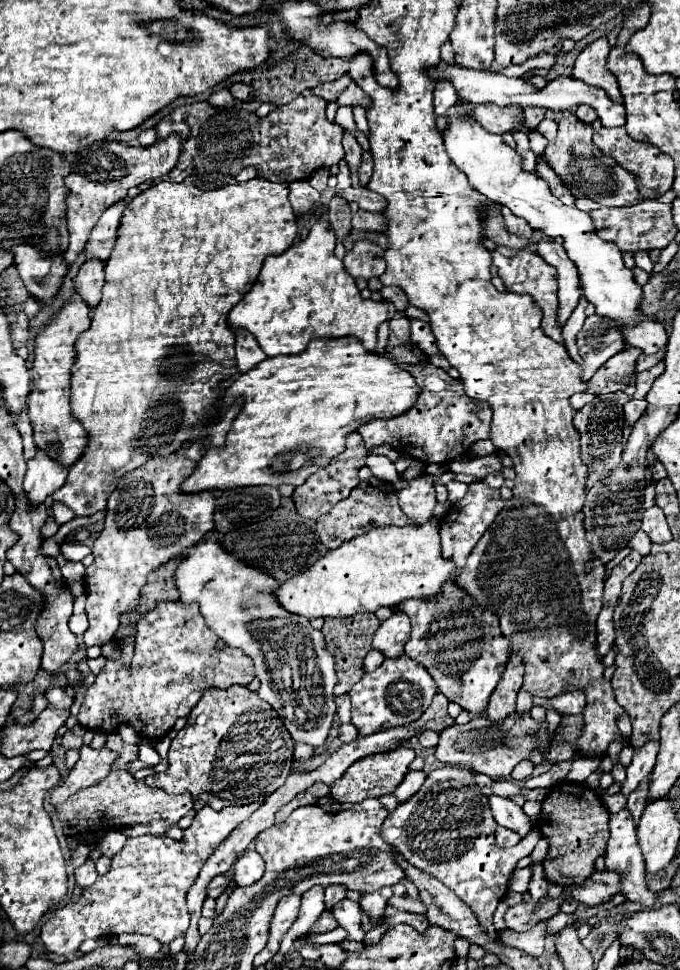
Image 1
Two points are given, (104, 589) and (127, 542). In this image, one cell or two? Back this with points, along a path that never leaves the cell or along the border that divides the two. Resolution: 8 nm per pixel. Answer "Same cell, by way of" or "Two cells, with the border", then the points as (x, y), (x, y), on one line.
Same cell, by way of (122, 567)

